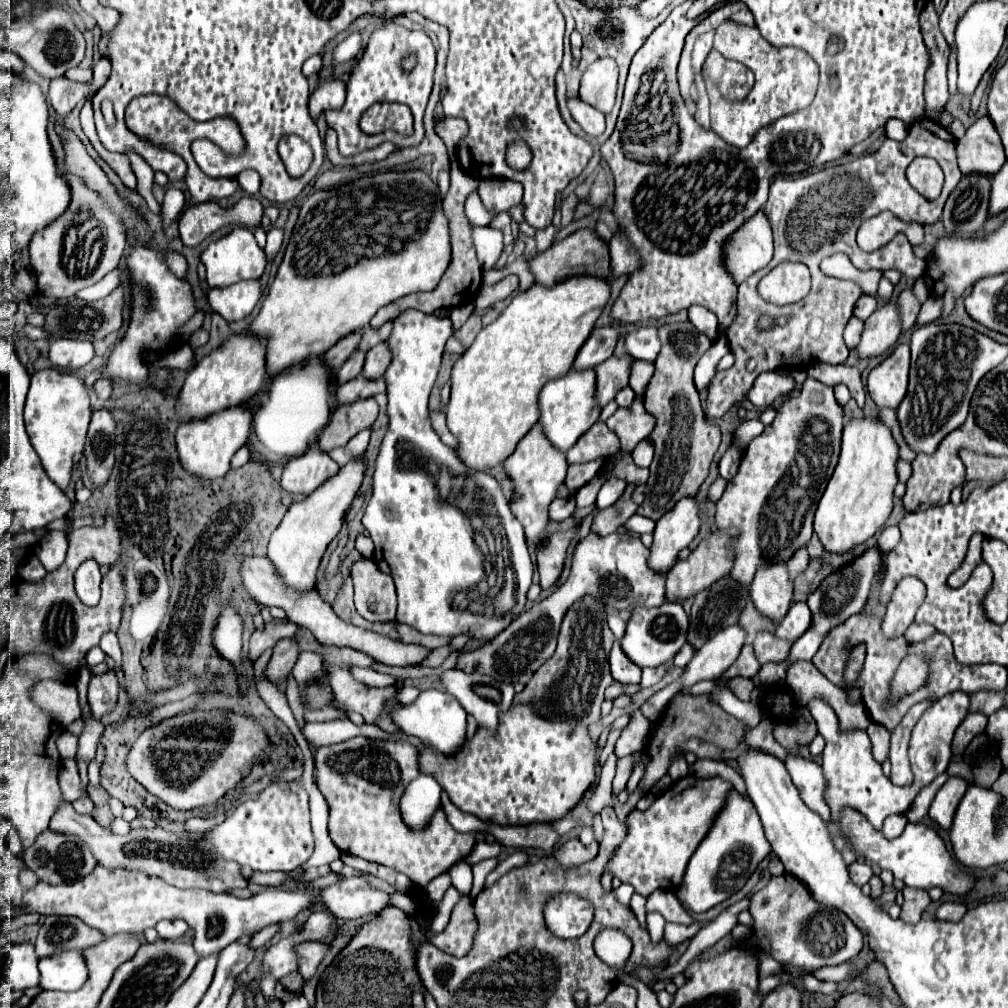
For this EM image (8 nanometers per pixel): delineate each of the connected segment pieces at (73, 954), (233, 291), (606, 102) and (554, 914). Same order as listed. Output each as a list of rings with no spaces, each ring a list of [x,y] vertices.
[[[76,950],[52,954],[40,960],[40,988],[72,992],[88,980],[88,964]]]
[[[260,278],[236,282],[228,288],[212,288],[208,294],[208,304],[212,310],[222,314],[228,322],[242,320],[252,312],[260,300]]]
[[[598,58],[588,66],[580,82],[580,96],[584,102],[608,114],[614,106],[618,86],[618,66],[614,58]]]
[[[558,894],[544,908],[548,928],[560,938],[576,938],[592,922],[592,904],[576,894]]]

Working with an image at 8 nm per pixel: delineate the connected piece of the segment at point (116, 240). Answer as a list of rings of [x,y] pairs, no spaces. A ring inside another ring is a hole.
[[[66,172],[66,178],[72,188],[72,204],[58,220],[36,232],[30,240],[30,266],[38,280],[38,292],[52,298],[72,298],[78,290],[96,284],[118,268],[126,248],[124,228],[116,224],[112,212],[96,200],[96,194],[88,192],[82,182],[70,176],[70,172]]]

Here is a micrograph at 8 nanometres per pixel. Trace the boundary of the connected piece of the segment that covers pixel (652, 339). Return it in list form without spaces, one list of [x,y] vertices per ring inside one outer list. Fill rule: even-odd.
[[[640,328],[634,330],[626,336],[624,340],[624,348],[630,356],[638,358],[638,360],[656,360],[658,352],[660,352],[660,340],[656,336],[656,328]]]

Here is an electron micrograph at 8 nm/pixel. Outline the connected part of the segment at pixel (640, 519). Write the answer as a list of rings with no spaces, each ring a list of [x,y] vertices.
[[[634,514],[634,516],[626,522],[626,528],[630,528],[634,534],[644,534],[644,532],[652,532],[652,530],[654,530],[654,522],[648,520],[646,516]]]

